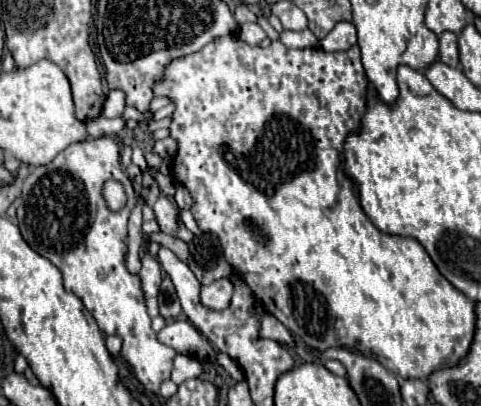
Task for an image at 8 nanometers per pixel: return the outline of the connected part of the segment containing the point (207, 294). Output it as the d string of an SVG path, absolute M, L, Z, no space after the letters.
M218 279L206 287L202 287L202 303L210 309L226 309L228 303L230 303L230 297L232 297L232 283L230 279Z

